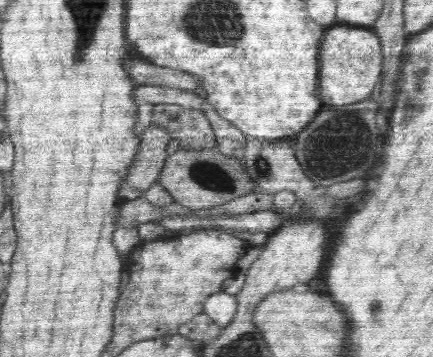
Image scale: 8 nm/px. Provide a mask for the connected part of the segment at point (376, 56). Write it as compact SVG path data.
M330 27L320 48L319 100L336 107L365 100L378 85L382 63L380 38L369 27Z

